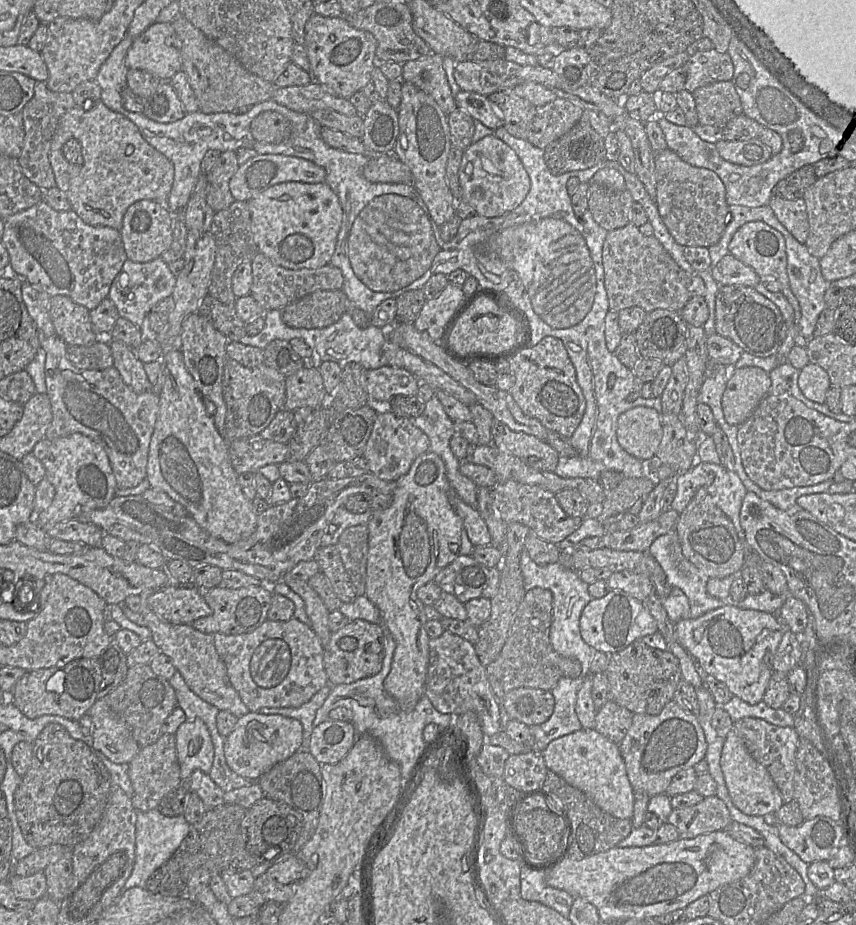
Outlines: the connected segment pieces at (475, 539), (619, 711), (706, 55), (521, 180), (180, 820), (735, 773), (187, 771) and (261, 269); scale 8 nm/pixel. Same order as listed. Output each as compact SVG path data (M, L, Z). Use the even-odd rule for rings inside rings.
M452 489L452 506L457 515L463 521L463 527L467 531L468 538L476 546L491 544L491 536L487 525L476 507L466 504Z
M608 700L595 716L594 729L610 741L619 744L627 734L633 713L627 708Z
M713 48L692 53L685 66L687 79L684 89L690 93L711 83L731 81L734 73L728 53L720 53Z
M485 136L472 143L463 151L459 167L459 182L462 190L461 200L472 205L477 214L483 217L498 217L517 208L530 190L530 178L515 151L496 136Z
M158 808L137 811L135 861L132 872L123 887L123 892L132 887L145 887L151 874L173 855L190 829L191 825L184 815L166 816Z
M735 728L725 738L720 766L730 798L733 804L743 813L762 817L774 815L784 804L781 792L770 773L752 757Z
M201 719L186 720L175 733L181 783L195 770L210 772L214 758L211 735Z
M258 252L254 256L251 264L252 286L250 296L252 296L264 310L279 310L318 290L341 290L344 283L341 270L330 264L315 269L287 269L274 264L261 252Z

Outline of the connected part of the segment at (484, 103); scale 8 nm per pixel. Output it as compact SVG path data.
M460 91L454 99L456 107L466 111L474 120L480 121L486 127L492 130L503 127L503 115L487 96Z

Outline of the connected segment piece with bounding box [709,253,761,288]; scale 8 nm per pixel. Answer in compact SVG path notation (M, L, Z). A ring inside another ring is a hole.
M730 253L711 268L709 273L720 286L741 285L755 288L761 281L754 269L736 259Z

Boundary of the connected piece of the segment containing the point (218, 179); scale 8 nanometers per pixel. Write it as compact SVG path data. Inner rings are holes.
M225 151L220 153L213 169L206 174L206 201L215 213L228 208L235 201L229 189L229 182L238 168L236 152Z

